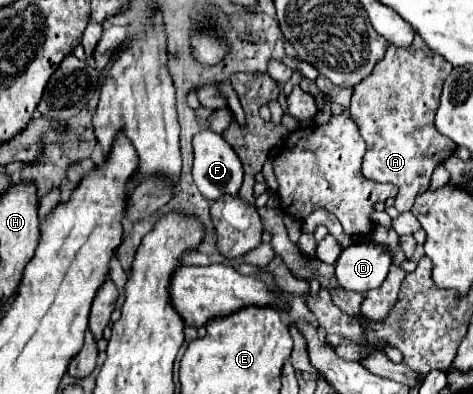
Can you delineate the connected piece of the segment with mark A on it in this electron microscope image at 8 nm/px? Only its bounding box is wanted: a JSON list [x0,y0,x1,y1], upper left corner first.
[349,35,457,211]

